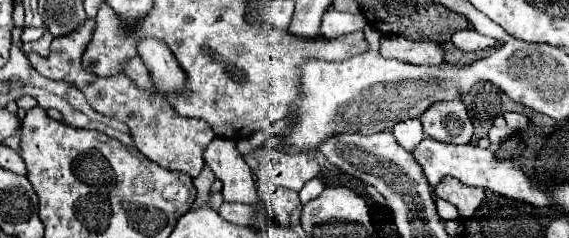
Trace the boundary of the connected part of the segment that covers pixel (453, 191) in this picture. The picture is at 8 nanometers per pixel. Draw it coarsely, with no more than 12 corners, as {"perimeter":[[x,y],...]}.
{"perimeter":[[454,178],[436,186],[438,198],[454,204],[460,218],[474,218],[484,190]]}

